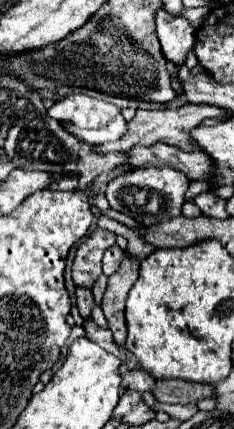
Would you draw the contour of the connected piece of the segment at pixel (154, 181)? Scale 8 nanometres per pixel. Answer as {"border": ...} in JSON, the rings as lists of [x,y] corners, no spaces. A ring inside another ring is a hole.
{"border":[[[172,165],[134,167],[110,181],[110,185],[106,189],[106,199],[112,209],[122,211],[124,203],[120,197],[126,187],[148,187],[166,199],[168,217],[180,217],[182,205],[186,201],[188,185],[190,185],[188,175],[174,169]]]}

